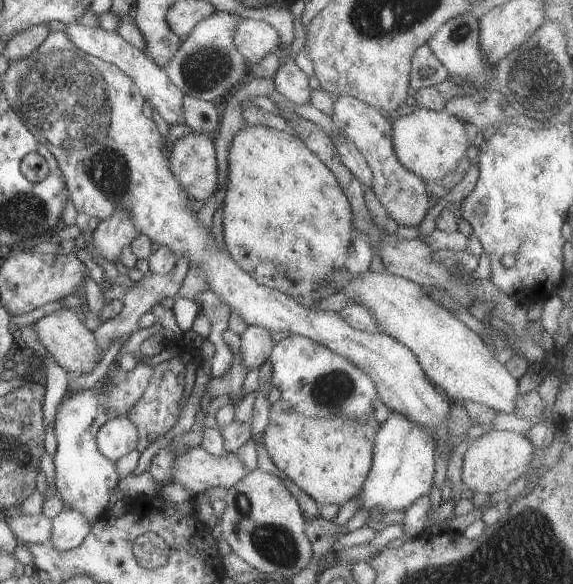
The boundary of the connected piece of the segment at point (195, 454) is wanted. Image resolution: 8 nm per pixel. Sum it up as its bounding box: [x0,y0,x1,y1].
[171,445,246,499]

